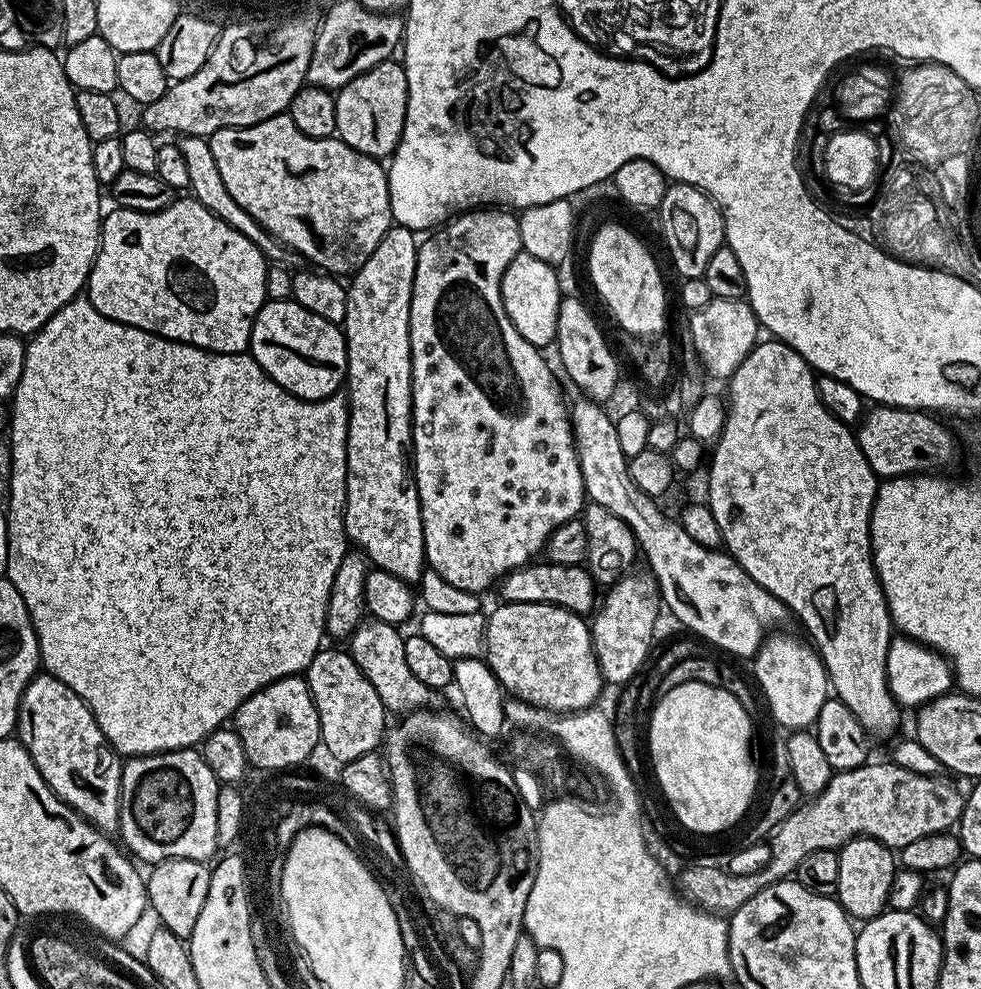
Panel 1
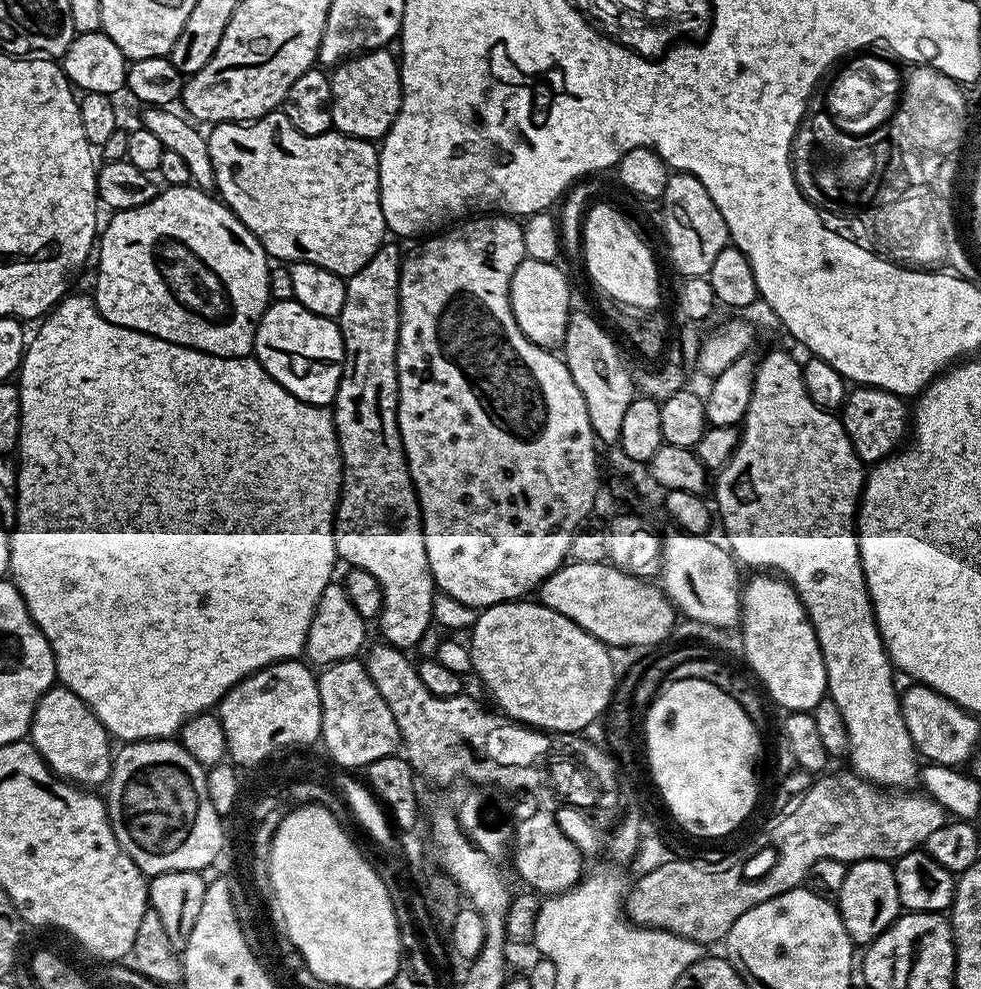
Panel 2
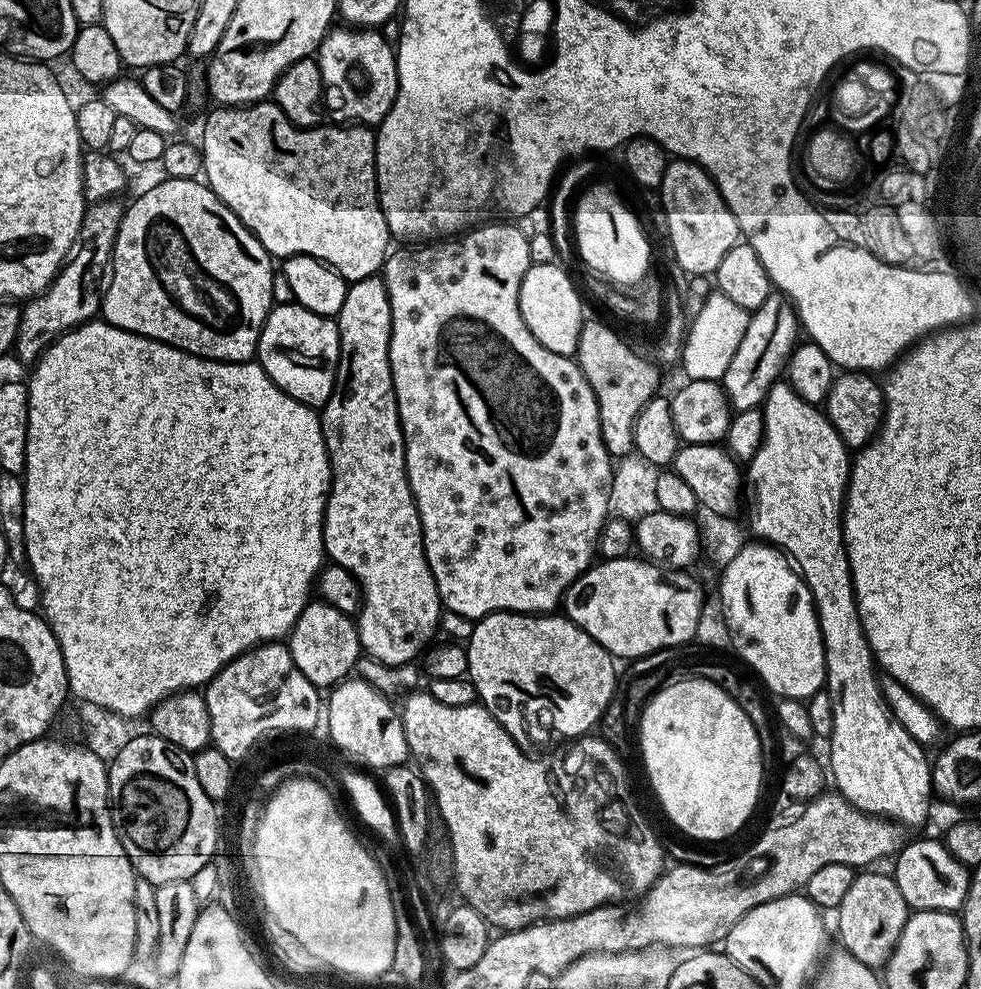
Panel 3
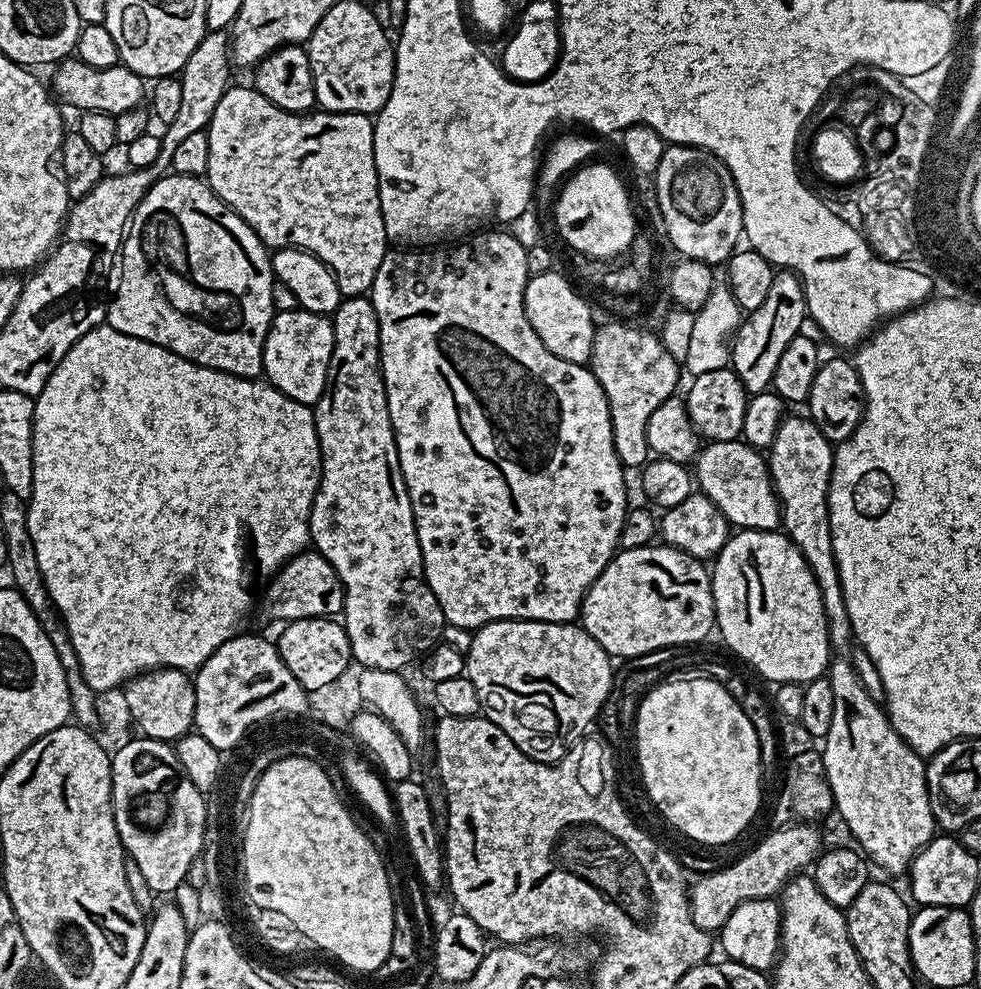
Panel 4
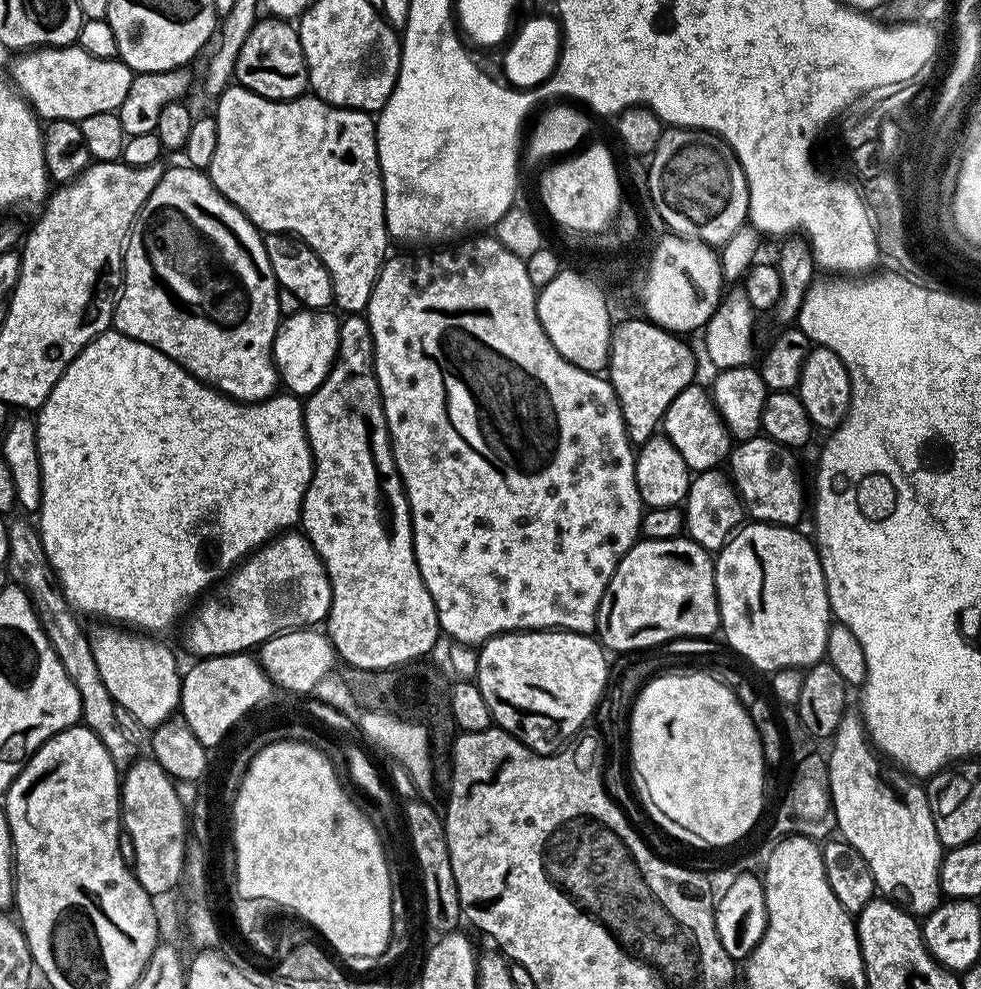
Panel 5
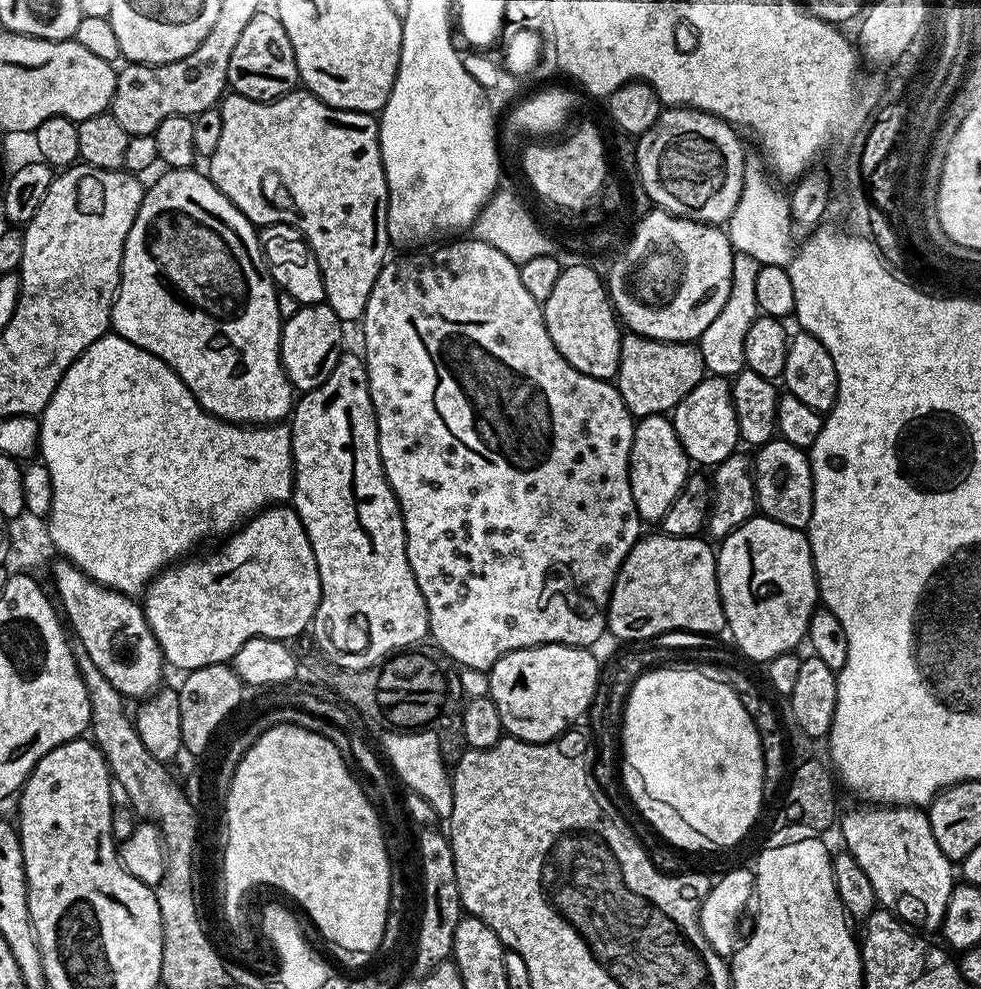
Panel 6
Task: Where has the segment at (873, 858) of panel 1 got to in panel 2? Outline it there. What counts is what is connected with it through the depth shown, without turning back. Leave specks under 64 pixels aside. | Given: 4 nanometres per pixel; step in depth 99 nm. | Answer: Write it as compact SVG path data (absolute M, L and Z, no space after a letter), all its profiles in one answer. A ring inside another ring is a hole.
M857 860L855 864L848 865L838 907L853 945L867 946L874 943L902 912L895 867L887 860Z

